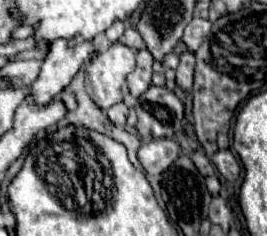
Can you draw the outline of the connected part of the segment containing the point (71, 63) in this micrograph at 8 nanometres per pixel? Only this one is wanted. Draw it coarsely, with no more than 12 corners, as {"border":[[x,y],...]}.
{"border":[[54,41],[28,95],[46,105],[68,87],[82,63],[94,53],[86,41],[68,49]]}

